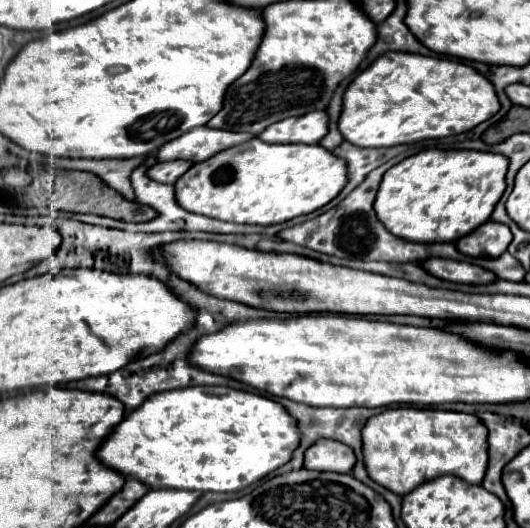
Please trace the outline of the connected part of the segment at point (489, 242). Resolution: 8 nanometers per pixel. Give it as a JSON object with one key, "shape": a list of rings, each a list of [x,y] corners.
{"shape":[[[487,220],[471,234],[459,238],[455,246],[469,258],[499,258],[507,250],[511,238],[511,230],[505,224]]]}

